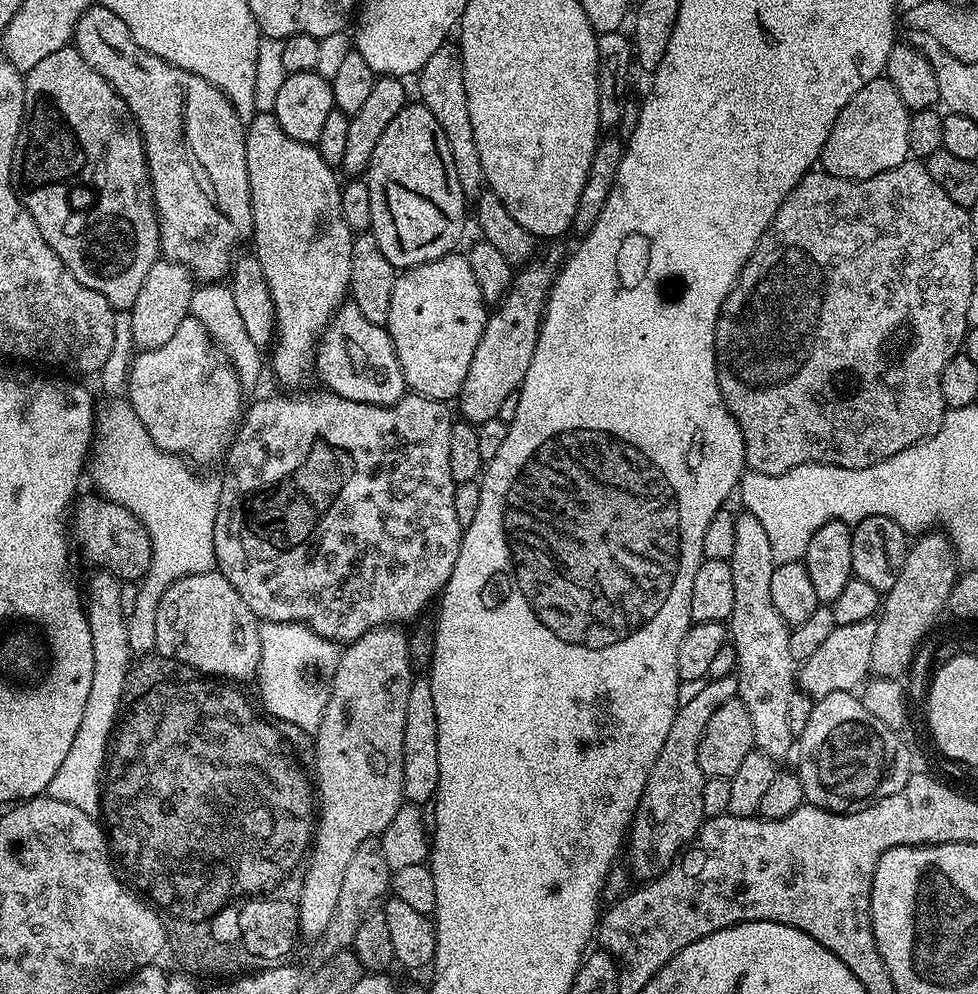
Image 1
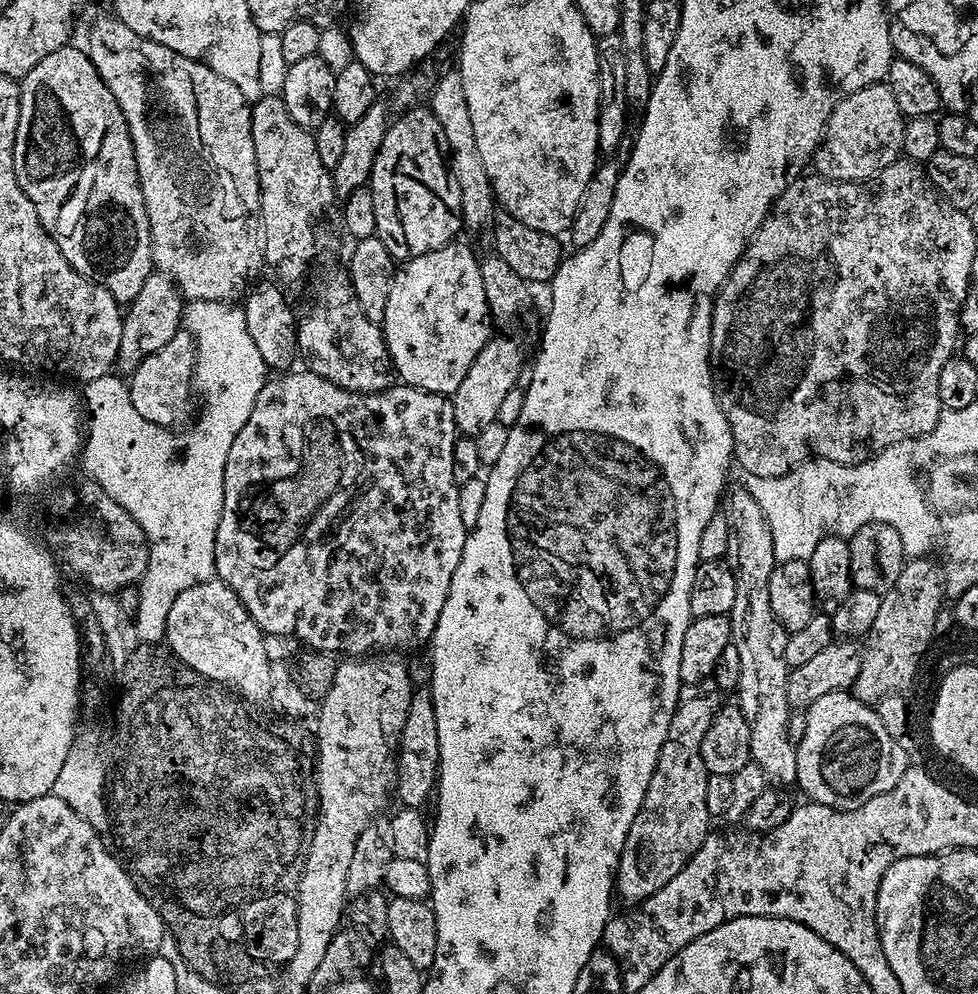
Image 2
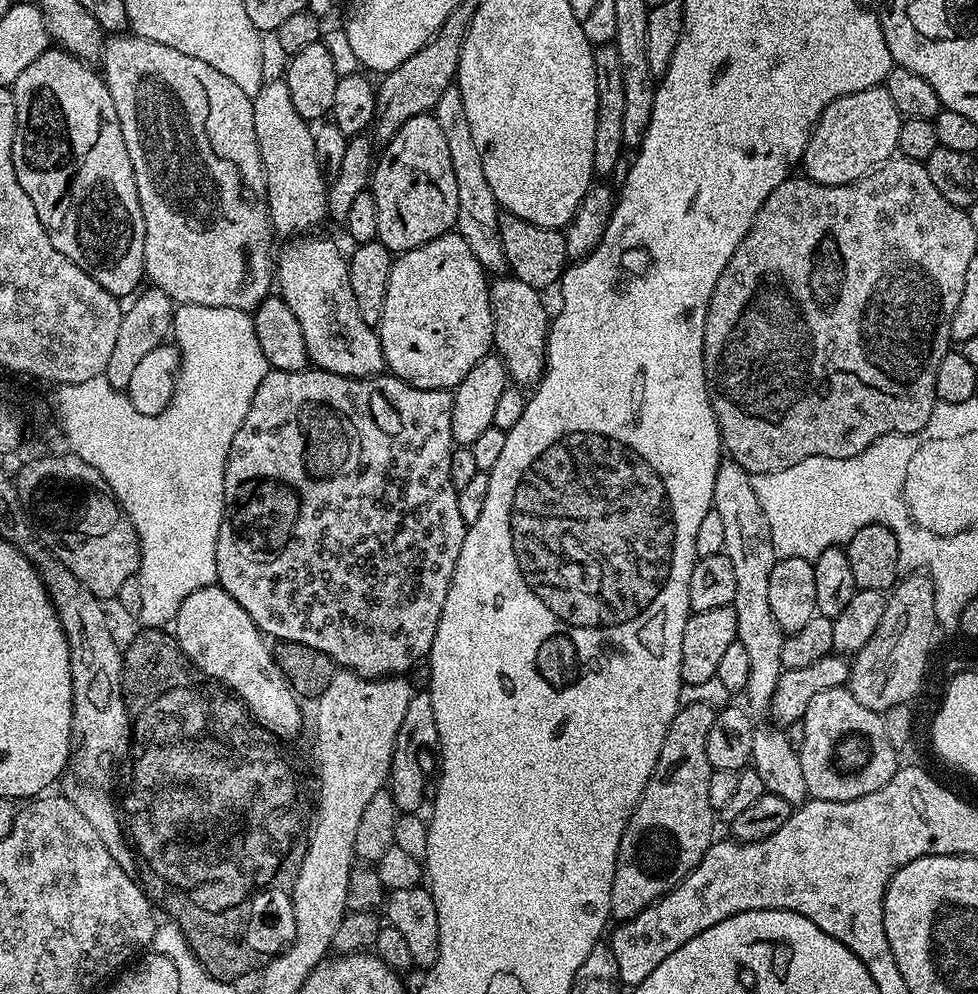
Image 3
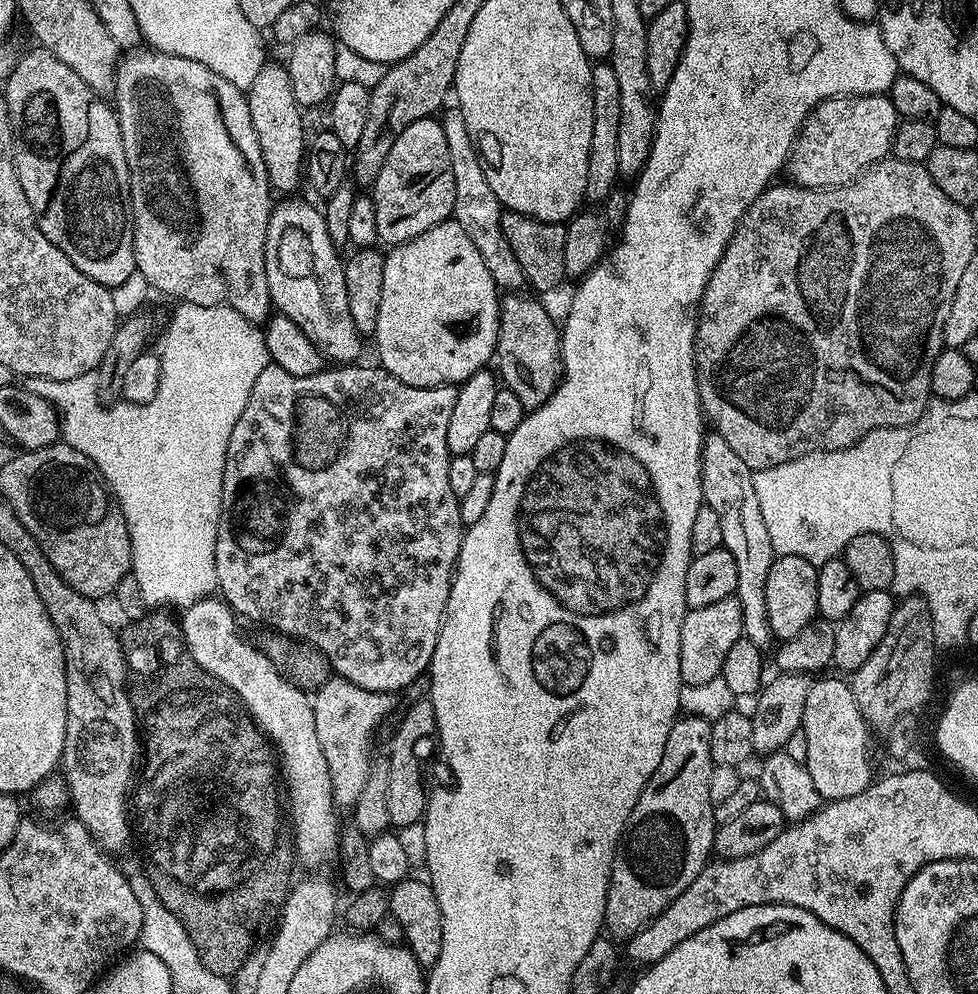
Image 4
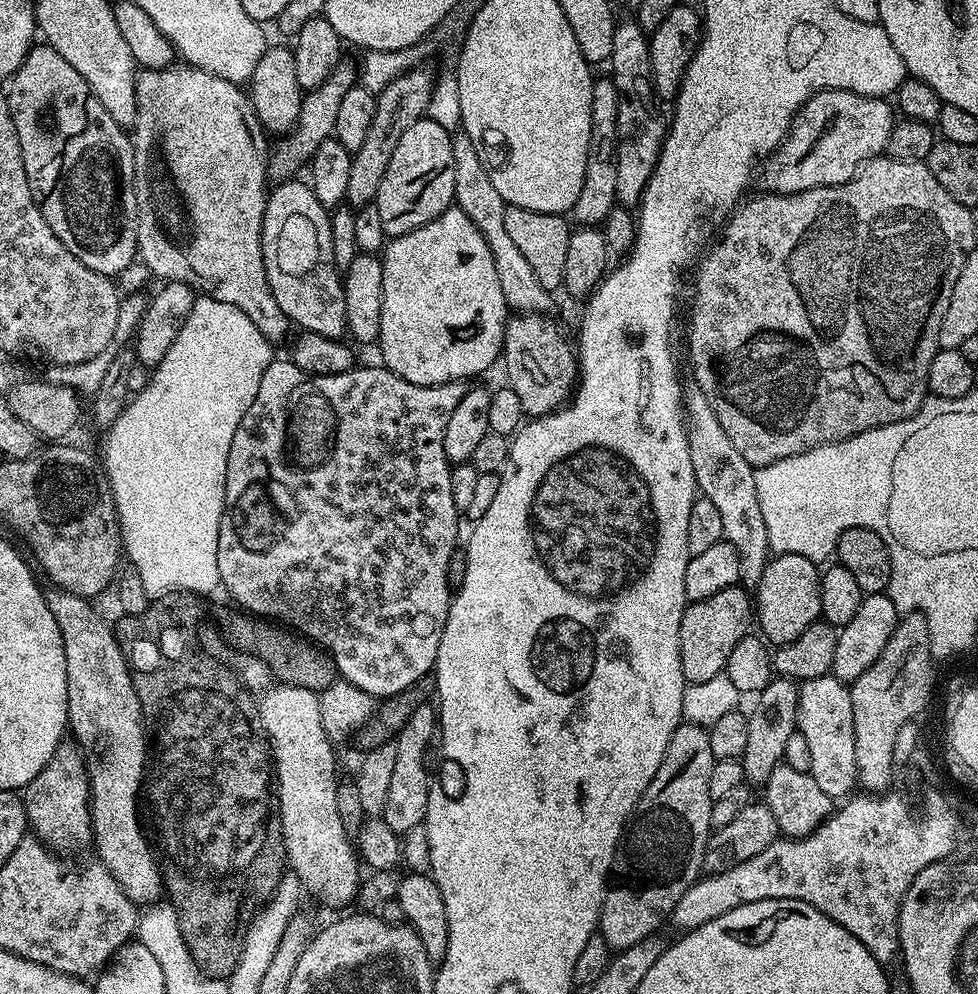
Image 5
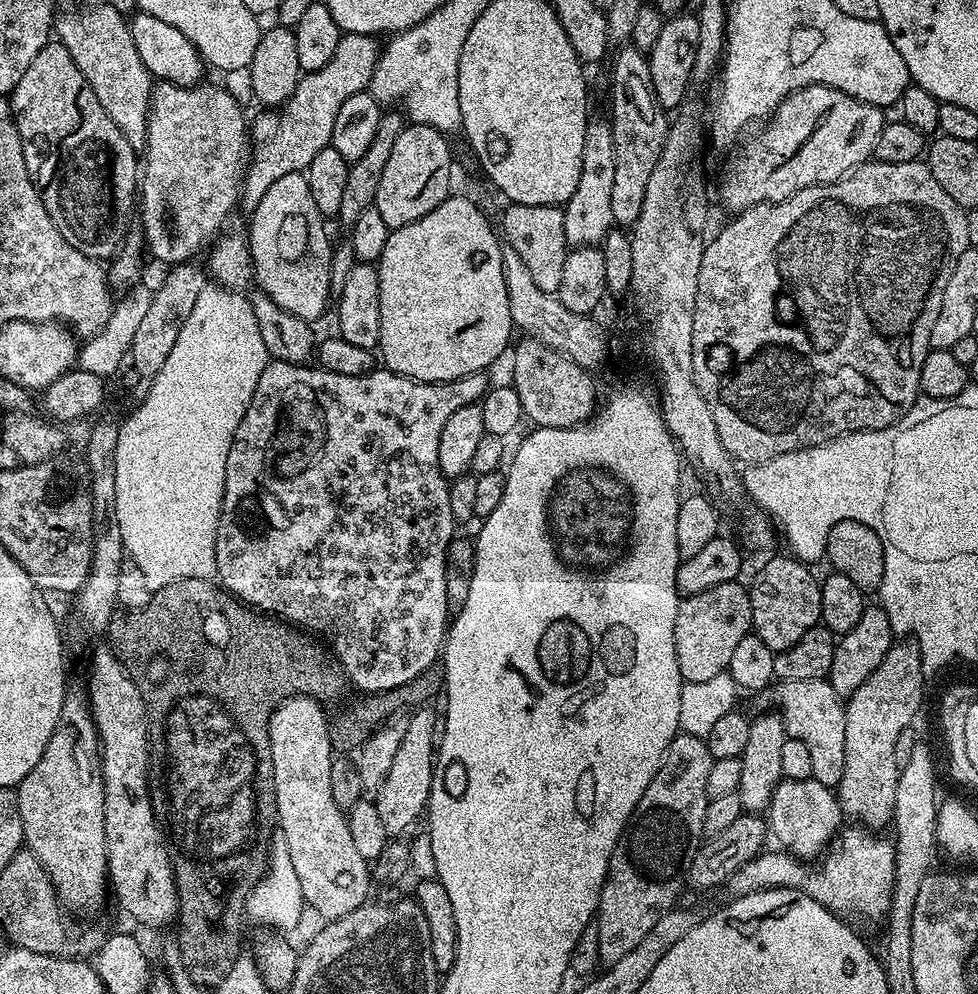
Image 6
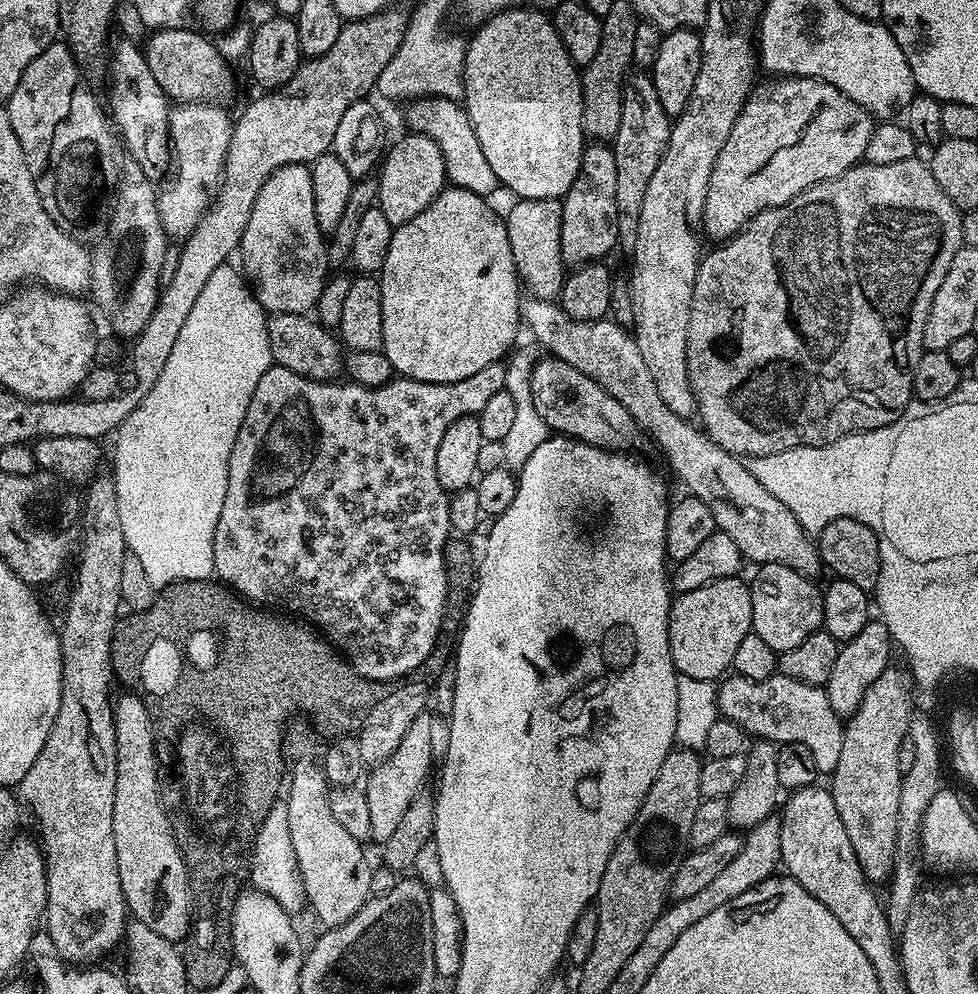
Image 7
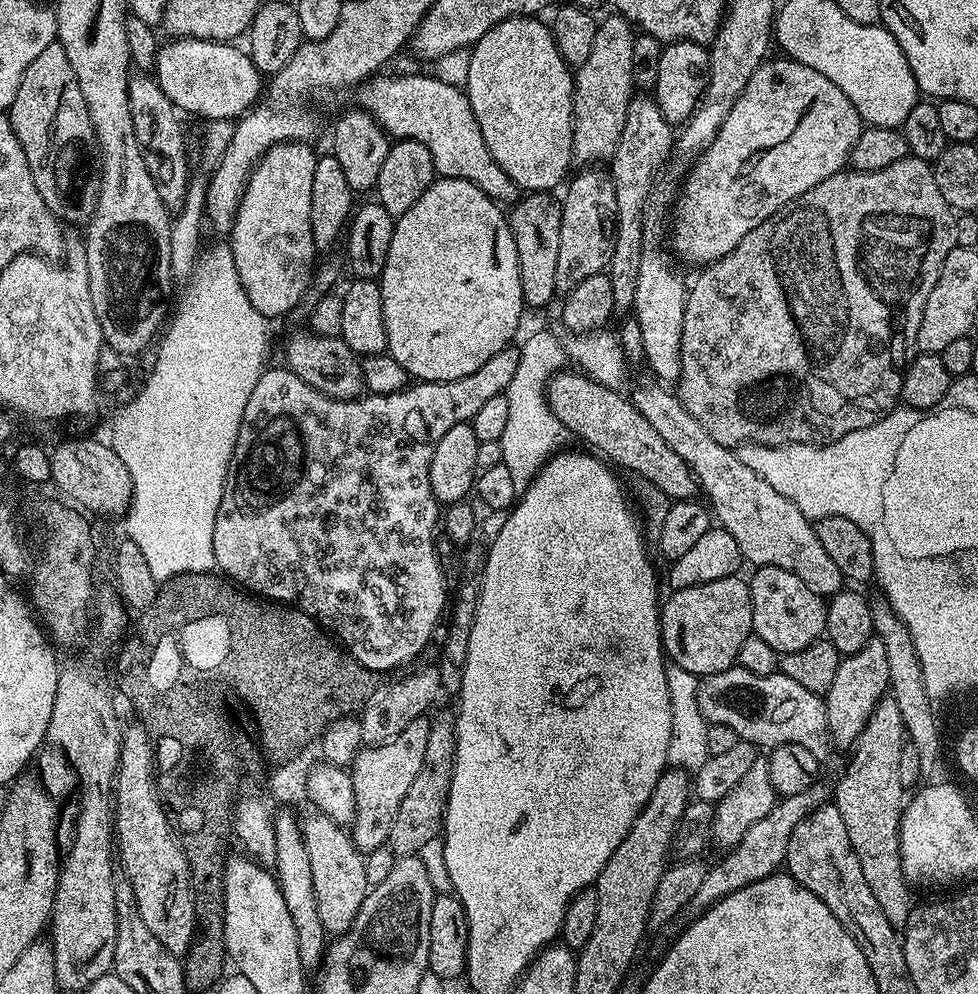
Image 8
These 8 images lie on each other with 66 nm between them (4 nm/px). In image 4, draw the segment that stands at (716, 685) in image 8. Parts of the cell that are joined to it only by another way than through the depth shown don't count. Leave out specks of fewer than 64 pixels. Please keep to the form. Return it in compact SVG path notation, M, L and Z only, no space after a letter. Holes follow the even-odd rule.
M816 678L812 680L810 690L806 694L806 704L804 706L804 723L802 725L804 733L806 734L806 746L808 747L808 758L806 761L806 767L810 778L814 778L814 786L818 790L818 794L825 801L831 802L834 800L841 800L842 798L854 798L854 794L862 794L862 790L866 790L872 785L874 779L874 773L872 773L872 764L868 761L868 732L870 733L870 726L864 720L863 714L858 710L856 705L856 699L852 693L851 687L847 683L844 684L840 680L820 680L824 678Z

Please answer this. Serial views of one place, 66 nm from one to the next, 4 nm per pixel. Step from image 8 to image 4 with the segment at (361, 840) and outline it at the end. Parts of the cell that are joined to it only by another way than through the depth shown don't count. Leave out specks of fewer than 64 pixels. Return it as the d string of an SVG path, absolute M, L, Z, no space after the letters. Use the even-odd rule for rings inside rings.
M431 699L412 700L408 713L400 720L396 733L392 736L392 753L386 757L388 765L388 785L390 818L397 829L423 821L428 806L429 793L424 792L424 776L420 773L420 760L416 757L416 747L427 736L436 736L436 719Z

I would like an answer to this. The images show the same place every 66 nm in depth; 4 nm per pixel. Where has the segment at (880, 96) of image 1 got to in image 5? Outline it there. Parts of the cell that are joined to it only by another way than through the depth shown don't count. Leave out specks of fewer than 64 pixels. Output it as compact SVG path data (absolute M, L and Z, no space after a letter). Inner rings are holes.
M841 88L815 93L796 111L784 141L767 157L765 189L775 194L844 184L866 161L885 155L893 123L894 108L887 99L859 96Z

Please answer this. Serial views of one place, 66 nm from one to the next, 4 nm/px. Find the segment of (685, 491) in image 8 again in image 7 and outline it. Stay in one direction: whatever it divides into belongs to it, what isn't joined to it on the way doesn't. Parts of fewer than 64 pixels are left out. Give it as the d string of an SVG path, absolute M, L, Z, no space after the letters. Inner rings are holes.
M548 354L537 359L530 374L530 394L534 410L542 414L542 422L553 433L567 436L582 444L594 444L609 450L624 450L632 440L632 431L637 431L636 420L602 386L598 386L582 370L574 370L566 362Z

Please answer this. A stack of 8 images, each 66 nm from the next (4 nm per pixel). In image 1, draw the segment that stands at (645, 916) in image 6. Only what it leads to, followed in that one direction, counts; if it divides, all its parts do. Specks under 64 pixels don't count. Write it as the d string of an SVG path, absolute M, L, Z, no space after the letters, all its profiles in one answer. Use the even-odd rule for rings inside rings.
M738 675L709 679L697 688L700 689L689 700L687 697L677 707L670 734L666 734L666 742L650 770L650 778L626 837L626 856L628 852L631 875L636 875L640 882L658 879L695 840L700 833L700 825L706 819L702 810L702 786L706 777L702 766L698 766L698 746L706 722L714 718L714 710L737 699Z

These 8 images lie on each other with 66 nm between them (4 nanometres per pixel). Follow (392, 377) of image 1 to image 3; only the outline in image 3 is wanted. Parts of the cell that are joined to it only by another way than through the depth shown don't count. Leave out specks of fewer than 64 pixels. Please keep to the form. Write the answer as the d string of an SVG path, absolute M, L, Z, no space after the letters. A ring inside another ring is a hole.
M300 234L289 239L280 256L278 252L278 263L274 268L278 294L284 299L286 306L294 310L294 318L298 318L298 326L302 326L302 338L309 361L321 372L352 376L355 380L362 380L365 376L379 376L386 368L384 351L377 329L362 322L362 314L358 314L358 302L354 302L354 290L350 286L348 256L340 253L340 248L334 241L312 235L316 234Z

